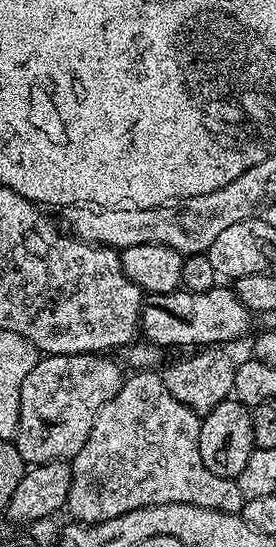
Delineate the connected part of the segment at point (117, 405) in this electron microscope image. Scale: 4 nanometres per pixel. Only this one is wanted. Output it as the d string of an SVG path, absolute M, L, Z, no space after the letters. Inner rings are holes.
M156 370L139 371L130 374L130 376L130 379L128 376L122 382L119 393L115 393L115 397L111 397L111 401L107 401L103 405L103 409L99 409L99 413L95 417L95 425L91 425L91 433L87 437L83 449L79 449L79 453L73 456L71 460L73 476L71 477L71 493L69 494L67 511L73 514L72 518L79 523L102 523L111 517L131 513L131 509L143 509L151 505L167 505L168 503L199 505L203 509L215 509L228 515L238 514L246 501L246 497L239 489L237 480L215 477L215 473L211 473L211 469L207 469L207 465L203 465L203 457L199 457L199 429L201 428L202 416L187 405L183 405L183 401L175 401L175 397L171 397L171 392L167 390L167 385L163 385L160 374Z

